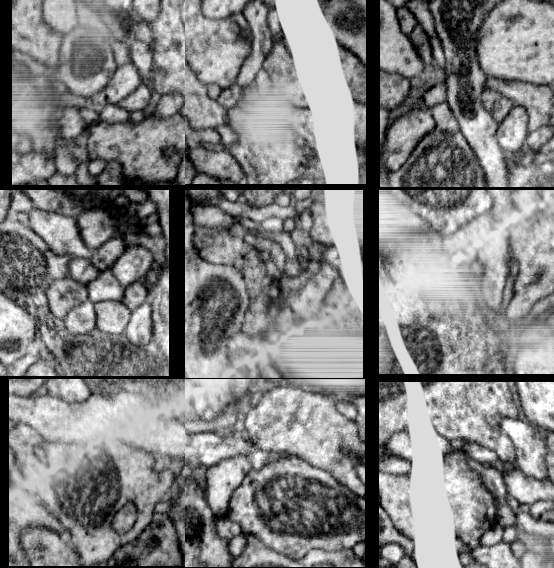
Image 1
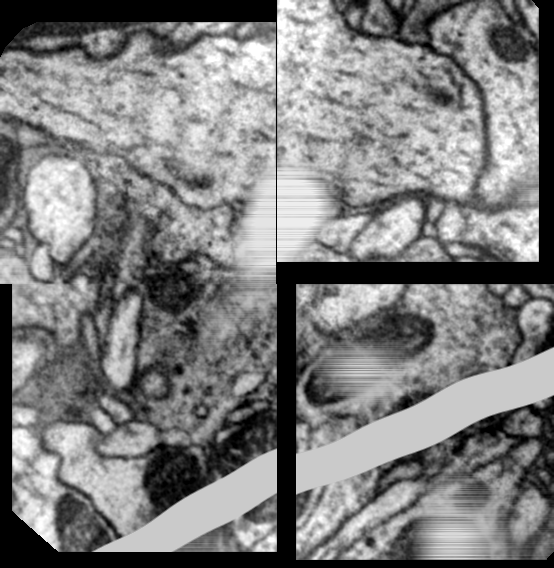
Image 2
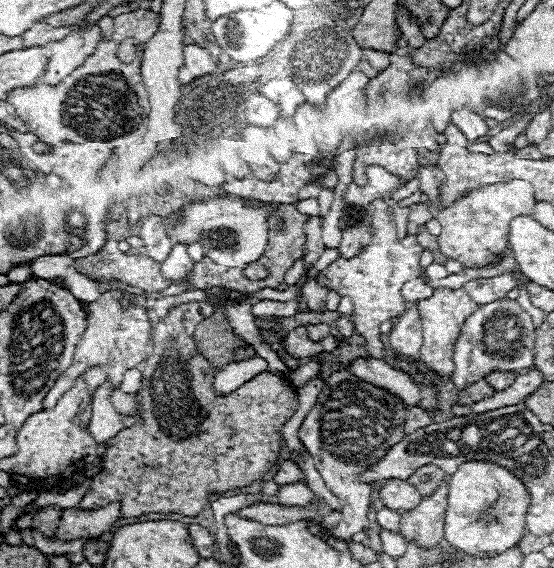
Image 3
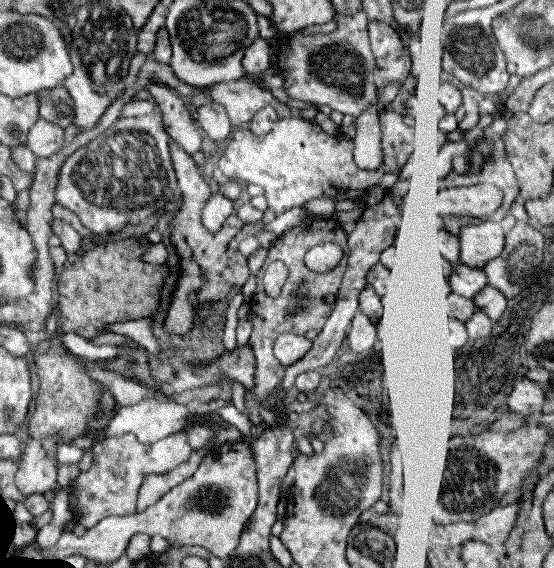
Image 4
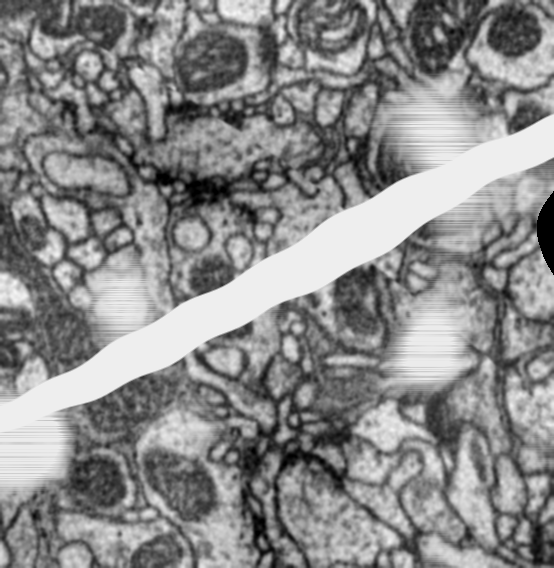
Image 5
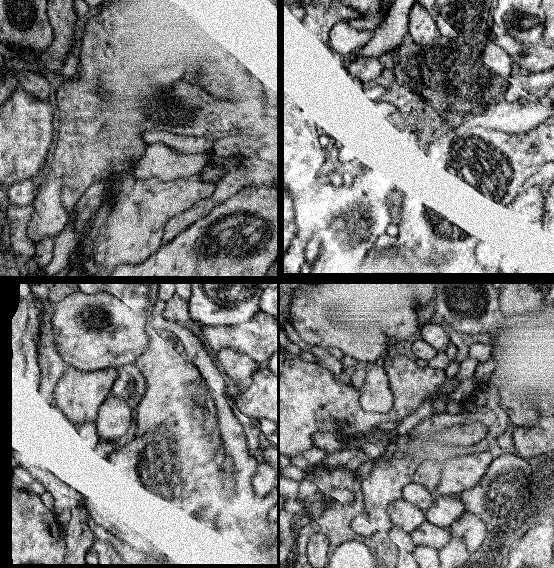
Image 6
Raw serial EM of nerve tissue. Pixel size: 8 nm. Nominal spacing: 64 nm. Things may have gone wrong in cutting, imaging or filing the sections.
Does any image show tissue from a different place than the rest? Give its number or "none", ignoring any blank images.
2

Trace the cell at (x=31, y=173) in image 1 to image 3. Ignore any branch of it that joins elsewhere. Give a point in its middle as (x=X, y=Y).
(x=409, y=28)

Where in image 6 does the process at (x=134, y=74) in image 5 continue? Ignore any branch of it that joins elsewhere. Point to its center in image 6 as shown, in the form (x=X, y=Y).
(x=376, y=394)

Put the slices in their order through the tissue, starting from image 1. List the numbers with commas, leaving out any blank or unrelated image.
1, 3, 6, 4, 5

